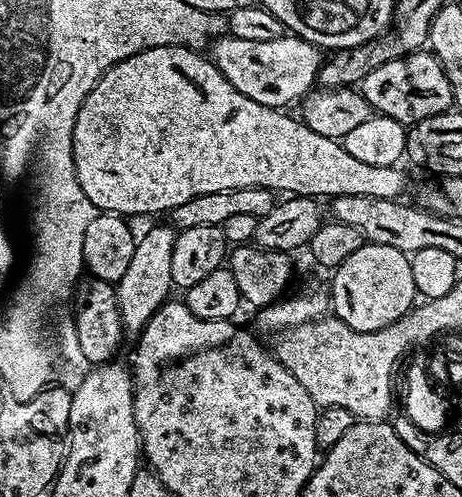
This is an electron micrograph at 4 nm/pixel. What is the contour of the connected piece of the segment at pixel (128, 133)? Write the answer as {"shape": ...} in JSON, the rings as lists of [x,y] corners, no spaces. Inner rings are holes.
{"shape":[[[167,45],[166,47],[154,47],[110,67],[102,75],[102,79],[86,95],[82,107],[78,107],[78,119],[74,123],[74,135],[72,136],[72,150],[74,151],[74,171],[86,199],[94,203],[97,210],[117,215],[129,215],[128,213],[164,213],[171,214],[174,207],[182,207],[195,197],[221,193],[231,189],[267,189],[275,191],[281,189],[284,195],[298,197],[315,197],[317,199],[331,199],[342,195],[362,195],[374,199],[397,200],[404,189],[403,168],[391,165],[390,167],[373,167],[370,163],[361,163],[346,151],[343,144],[335,137],[318,135],[318,131],[310,131],[303,120],[287,117],[287,112],[279,108],[258,103],[256,98],[242,95],[240,89],[232,86],[232,82],[222,75],[221,69],[216,66],[215,60],[204,58],[203,52],[188,49],[185,45]]]}

